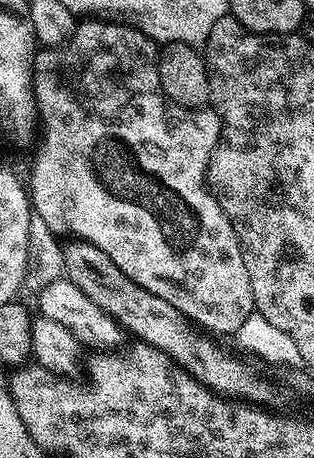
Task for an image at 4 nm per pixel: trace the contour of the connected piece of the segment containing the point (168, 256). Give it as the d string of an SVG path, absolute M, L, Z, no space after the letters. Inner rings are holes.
M93 16L78 21L73 34L61 46L41 48L33 55L33 100L35 114L39 119L41 147L33 158L29 182L27 178L31 210L41 216L52 231L70 230L78 239L95 244L95 248L107 252L113 263L131 280L135 280L135 284L167 300L167 304L171 304L198 327L209 332L214 330L217 334L232 335L245 317L253 293L243 264L241 246L237 243L237 234L205 181L203 167L210 150L216 146L220 137L221 118L211 108L181 106L165 97L159 84L158 53L158 43L136 26L121 20L102 20ZM83 132L91 132L85 142L89 142L93 152L91 158L99 160L107 184L125 200L125 206L113 208L113 214L67 216L67 200L63 200L63 192L71 178L71 146L75 142L75 158L79 162L79 158L83 158ZM189 268L201 268L209 274L209 292L213 290L213 296L219 296L219 310L211 308L211 302L207 314L189 308L181 300L181 290L161 284L161 278L155 276L161 272L185 274Z

